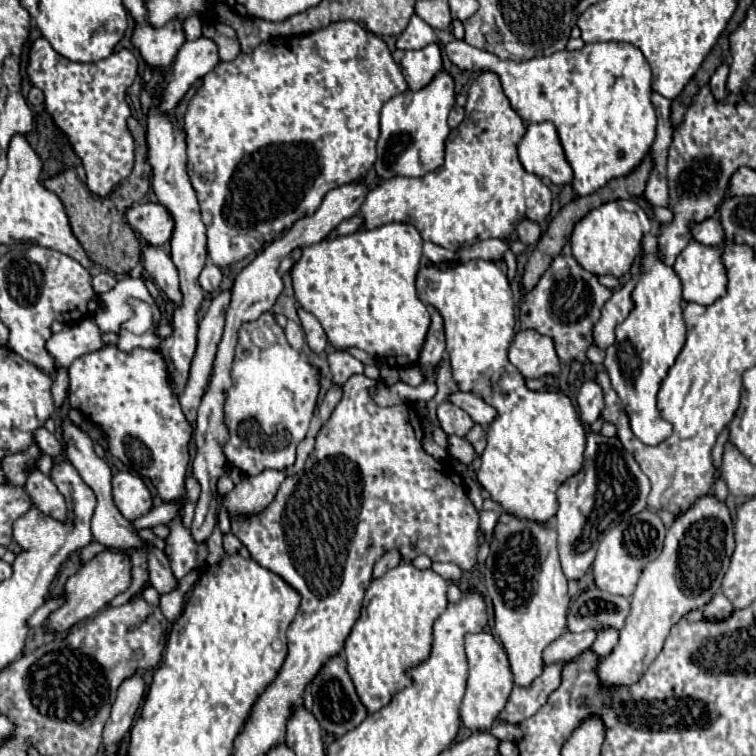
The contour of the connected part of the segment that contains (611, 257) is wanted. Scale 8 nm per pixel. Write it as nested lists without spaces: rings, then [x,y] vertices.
[[[612,200],[590,210],[580,222],[576,222],[570,240],[572,254],[584,270],[596,276],[612,274],[620,278],[632,268],[636,256],[640,254],[640,240],[644,234],[650,232],[650,228],[652,228],[650,218],[646,216],[646,212],[640,208],[638,202]]]

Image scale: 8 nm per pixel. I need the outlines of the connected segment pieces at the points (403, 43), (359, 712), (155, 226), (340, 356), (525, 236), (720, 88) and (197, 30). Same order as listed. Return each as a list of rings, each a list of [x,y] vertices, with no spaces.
[[[414,14],[410,18],[406,30],[398,36],[396,48],[400,48],[400,50],[420,50],[420,48],[424,48],[424,46],[428,46],[432,42],[436,42],[434,30],[422,18],[418,18]]]
[[[340,654],[332,656],[320,668],[320,672],[310,682],[310,688],[312,688],[312,698],[314,698],[314,706],[312,706],[314,716],[318,718],[318,722],[320,722],[320,726],[324,730],[328,730],[328,732],[332,732],[336,736],[344,736],[346,732],[356,728],[368,716],[368,710],[360,702],[360,698],[358,698],[358,694],[354,690],[352,678],[346,672],[346,662],[344,662],[344,658]]]
[[[132,204],[126,212],[126,220],[150,246],[164,246],[172,236],[172,216],[168,216],[168,210],[162,204]]]
[[[336,350],[328,356],[328,364],[330,364],[330,372],[332,372],[333,383],[336,386],[342,386],[350,376],[354,374],[362,374],[364,366],[360,360],[356,360],[354,356],[350,356],[346,350]]]
[[[522,218],[518,222],[516,230],[518,230],[518,238],[524,244],[528,244],[528,246],[534,246],[538,242],[538,238],[540,238],[540,224],[534,222],[534,220],[530,220],[530,218]]]
[[[722,64],[722,66],[718,66],[718,70],[714,72],[714,76],[710,78],[710,88],[712,88],[712,94],[714,94],[716,100],[724,100],[724,98],[728,96],[726,80],[728,80],[728,66]]]
[[[190,14],[184,20],[184,30],[186,30],[186,38],[188,40],[194,40],[196,36],[202,34],[202,18],[198,14]]]

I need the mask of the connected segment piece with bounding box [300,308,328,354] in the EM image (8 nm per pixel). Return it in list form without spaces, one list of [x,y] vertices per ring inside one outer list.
[[[300,308],[300,320],[302,320],[302,328],[304,328],[304,332],[306,332],[306,342],[308,342],[310,350],[316,352],[316,354],[324,352],[324,348],[326,348],[326,344],[328,344],[328,338],[326,338],[326,334],[324,334],[320,322],[318,322],[310,312],[306,312],[306,310],[302,310],[302,308]]]

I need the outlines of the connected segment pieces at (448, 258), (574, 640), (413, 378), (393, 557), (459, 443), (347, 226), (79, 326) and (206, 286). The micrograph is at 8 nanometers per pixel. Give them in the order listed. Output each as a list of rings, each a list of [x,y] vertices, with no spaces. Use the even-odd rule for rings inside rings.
[[[426,242],[424,244],[424,256],[430,262],[434,262],[434,264],[438,264],[438,262],[452,262],[454,260],[454,254],[452,252],[448,252],[448,250],[432,244],[432,242]]]
[[[564,632],[560,638],[556,638],[552,644],[548,644],[542,652],[542,660],[544,660],[544,666],[550,666],[550,664],[556,664],[556,662],[566,662],[574,656],[578,656],[582,650],[588,650],[594,642],[598,632],[580,632],[580,634],[574,634],[574,632]]]
[[[408,366],[408,368],[400,370],[400,380],[410,384],[410,386],[418,386],[418,384],[424,382],[424,374],[418,366]]]
[[[392,550],[392,552],[388,552],[388,554],[384,554],[378,562],[376,562],[376,568],[374,568],[374,576],[380,576],[380,574],[384,574],[386,570],[390,570],[390,568],[396,568],[400,564],[400,554],[396,552],[396,550]]]
[[[460,436],[448,438],[448,454],[464,464],[472,464],[476,460],[476,452],[472,452],[472,446],[468,444],[468,440]]]
[[[354,216],[354,218],[350,218],[350,220],[344,220],[336,230],[332,230],[326,238],[336,238],[336,236],[344,236],[344,234],[352,234],[352,232],[356,232],[358,228],[360,228],[360,224],[362,224],[362,218],[360,216]]]
[[[78,320],[72,324],[64,324],[62,332],[52,334],[46,342],[46,352],[54,358],[56,370],[58,368],[70,368],[70,364],[80,358],[84,352],[94,352],[96,348],[102,348],[100,342],[100,330],[90,320]]]
[[[216,264],[204,266],[204,270],[202,270],[202,274],[200,274],[200,286],[202,286],[202,290],[214,292],[214,290],[220,286],[220,282],[222,282],[222,272],[220,272],[220,268],[218,268]]]

